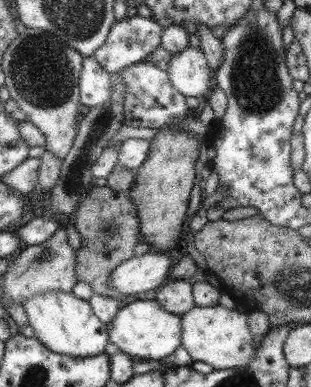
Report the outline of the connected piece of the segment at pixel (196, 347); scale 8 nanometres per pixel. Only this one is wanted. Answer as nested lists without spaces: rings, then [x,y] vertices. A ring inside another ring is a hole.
[[[220,305],[209,307],[193,306],[181,319],[181,346],[188,352],[193,361],[203,362],[212,366],[213,370],[226,370],[250,364],[254,348],[258,343],[252,340],[246,326],[247,315]]]

